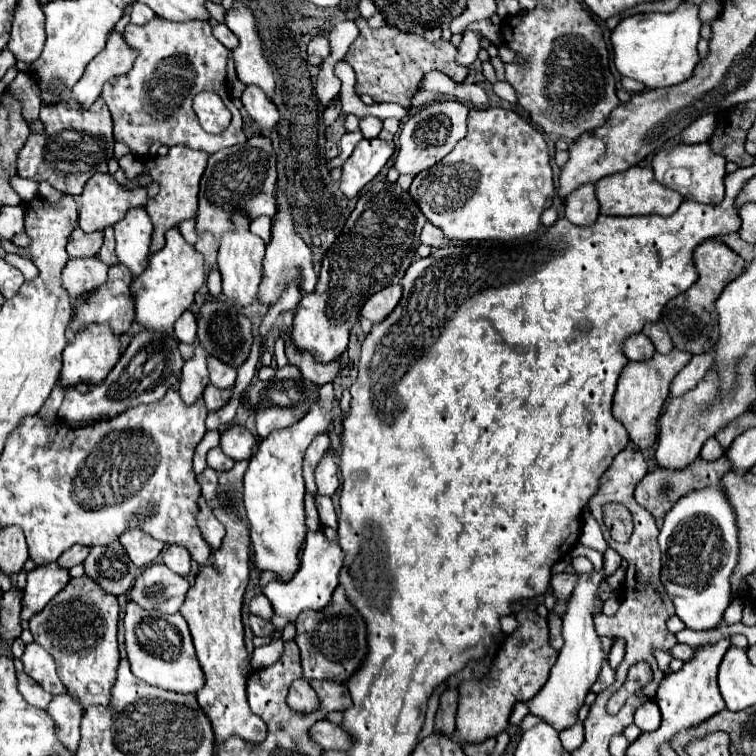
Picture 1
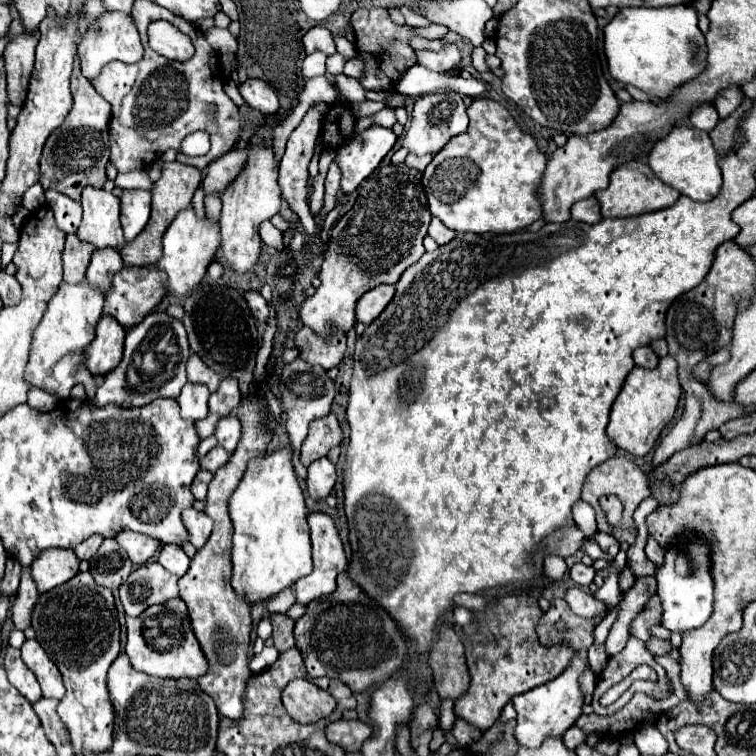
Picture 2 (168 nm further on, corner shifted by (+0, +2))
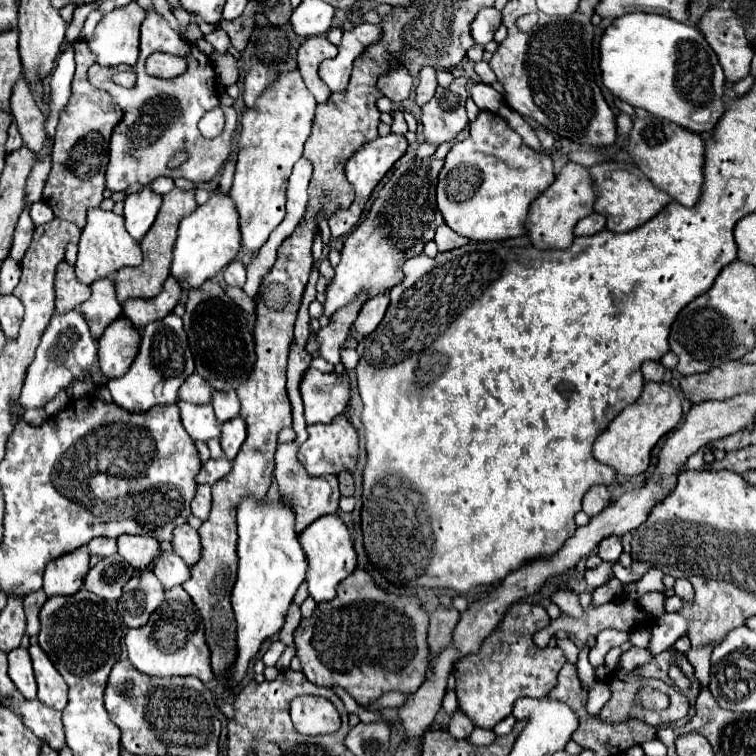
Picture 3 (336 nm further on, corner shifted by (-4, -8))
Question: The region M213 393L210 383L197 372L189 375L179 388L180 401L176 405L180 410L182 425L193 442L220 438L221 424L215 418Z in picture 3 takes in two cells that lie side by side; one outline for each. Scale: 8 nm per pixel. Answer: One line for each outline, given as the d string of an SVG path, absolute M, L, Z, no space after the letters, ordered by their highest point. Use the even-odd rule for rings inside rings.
M194 372L187 377L179 388L180 401L193 404L212 404L213 387L199 373Z
M184 401L176 403L180 410L180 419L193 442L209 442L220 438L220 422L215 418L212 404L193 404Z

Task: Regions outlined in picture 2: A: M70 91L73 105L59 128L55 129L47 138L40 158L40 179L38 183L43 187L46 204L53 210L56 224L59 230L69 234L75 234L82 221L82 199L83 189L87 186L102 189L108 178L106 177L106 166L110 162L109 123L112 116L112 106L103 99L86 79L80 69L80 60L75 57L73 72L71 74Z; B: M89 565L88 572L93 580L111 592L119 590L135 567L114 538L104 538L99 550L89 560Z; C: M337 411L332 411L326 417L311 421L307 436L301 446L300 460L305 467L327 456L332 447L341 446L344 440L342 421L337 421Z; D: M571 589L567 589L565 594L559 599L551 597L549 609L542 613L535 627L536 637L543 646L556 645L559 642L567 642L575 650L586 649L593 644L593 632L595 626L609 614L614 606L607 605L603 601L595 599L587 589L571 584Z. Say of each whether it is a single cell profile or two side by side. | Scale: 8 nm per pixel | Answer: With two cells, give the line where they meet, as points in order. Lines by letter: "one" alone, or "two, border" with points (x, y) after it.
A: two, border (44, 190), (53, 188), (79, 202)
B: one
C: one
D: two, border (562, 595), (566, 604), (579, 616), (591, 617), (599, 613), (604, 615)

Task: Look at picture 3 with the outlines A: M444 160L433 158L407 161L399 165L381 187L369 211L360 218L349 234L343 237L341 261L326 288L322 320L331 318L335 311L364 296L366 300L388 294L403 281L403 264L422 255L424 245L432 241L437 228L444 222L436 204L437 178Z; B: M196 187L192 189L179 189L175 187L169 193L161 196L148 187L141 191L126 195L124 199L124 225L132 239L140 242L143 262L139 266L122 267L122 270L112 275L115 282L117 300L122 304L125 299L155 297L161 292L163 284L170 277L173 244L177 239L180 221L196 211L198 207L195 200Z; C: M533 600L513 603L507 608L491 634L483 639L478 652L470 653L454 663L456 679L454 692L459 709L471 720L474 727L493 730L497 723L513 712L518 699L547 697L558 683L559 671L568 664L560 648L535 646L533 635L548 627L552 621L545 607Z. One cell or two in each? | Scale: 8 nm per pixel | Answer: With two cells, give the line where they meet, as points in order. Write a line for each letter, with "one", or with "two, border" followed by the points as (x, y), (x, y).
A: one
B: two, border (162, 196), (154, 221), (140, 241)
C: one

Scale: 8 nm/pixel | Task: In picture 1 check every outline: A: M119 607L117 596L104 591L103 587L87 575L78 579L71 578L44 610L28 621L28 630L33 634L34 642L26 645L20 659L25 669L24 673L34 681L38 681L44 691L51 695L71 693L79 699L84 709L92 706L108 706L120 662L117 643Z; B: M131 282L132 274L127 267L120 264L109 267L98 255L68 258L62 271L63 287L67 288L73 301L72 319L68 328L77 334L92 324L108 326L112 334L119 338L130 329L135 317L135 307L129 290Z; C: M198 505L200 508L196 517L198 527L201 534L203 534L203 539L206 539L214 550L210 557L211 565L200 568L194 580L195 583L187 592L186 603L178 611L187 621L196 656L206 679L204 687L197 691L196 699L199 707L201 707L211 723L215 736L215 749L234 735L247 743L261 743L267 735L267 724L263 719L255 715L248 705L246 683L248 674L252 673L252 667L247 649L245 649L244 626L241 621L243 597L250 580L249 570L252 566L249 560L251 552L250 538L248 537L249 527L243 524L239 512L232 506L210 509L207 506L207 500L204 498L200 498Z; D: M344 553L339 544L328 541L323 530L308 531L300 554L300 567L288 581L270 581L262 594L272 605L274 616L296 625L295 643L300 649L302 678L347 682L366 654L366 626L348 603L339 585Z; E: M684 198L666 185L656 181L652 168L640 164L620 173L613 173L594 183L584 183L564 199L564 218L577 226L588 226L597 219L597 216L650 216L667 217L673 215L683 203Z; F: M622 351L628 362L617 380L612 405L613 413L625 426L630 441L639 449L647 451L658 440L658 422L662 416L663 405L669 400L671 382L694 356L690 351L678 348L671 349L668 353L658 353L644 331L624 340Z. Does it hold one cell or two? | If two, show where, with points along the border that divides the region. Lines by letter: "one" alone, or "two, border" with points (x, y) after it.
A: two, border (34, 642), (42, 646), (50, 654), (55, 664), (57, 676), (67, 691)
B: two, border (110, 267), (107, 271), (107, 279), (103, 283), (72, 300)
C: two, border (214, 509), (214, 516), (225, 529), (220, 547), (214, 550)
D: two, border (339, 585), (324, 607), (303, 610), (294, 623)
E: two, border (595, 184), (595, 195), (599, 203), (600, 213)
F: two, border (655, 351), (649, 358), (644, 360), (628, 361)

